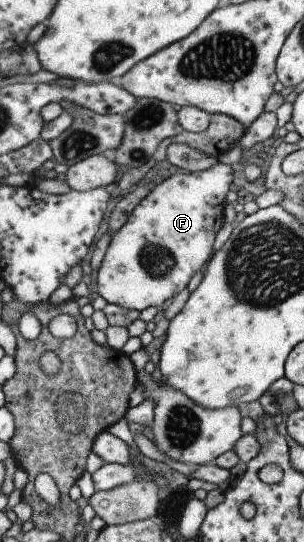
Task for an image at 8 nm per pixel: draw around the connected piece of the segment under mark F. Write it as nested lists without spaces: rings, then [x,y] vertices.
[[[214,162],[210,168],[206,168],[206,170],[194,171],[194,172],[178,172],[172,174],[165,180],[161,181],[160,184],[154,185],[152,190],[142,198],[142,200],[132,209],[130,216],[126,219],[126,222],[120,226],[120,228],[111,236],[109,240],[108,246],[106,247],[104,256],[100,262],[100,266],[97,268],[97,276],[96,276],[96,292],[98,296],[101,296],[107,303],[116,304],[116,306],[121,306],[122,308],[128,310],[144,310],[144,308],[148,308],[148,306],[156,306],[160,307],[160,304],[164,302],[164,300],[168,300],[168,298],[172,298],[178,294],[181,290],[186,288],[186,284],[188,284],[188,280],[192,278],[192,274],[194,272],[198,272],[208,260],[210,260],[210,256],[212,256],[212,242],[214,242],[214,236],[218,230],[220,230],[220,226],[222,226],[222,222],[224,218],[222,217],[222,211],[225,207],[225,199],[226,192],[228,192],[228,188],[230,188],[230,183],[232,182],[232,168],[230,165],[222,164],[222,162]]]

